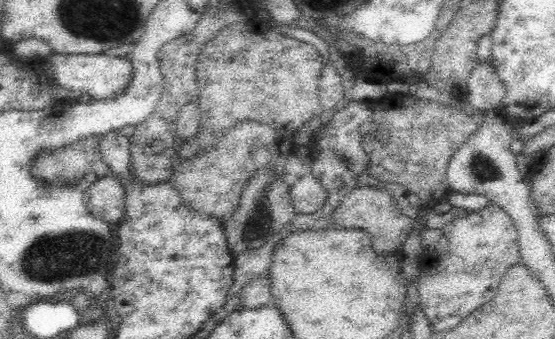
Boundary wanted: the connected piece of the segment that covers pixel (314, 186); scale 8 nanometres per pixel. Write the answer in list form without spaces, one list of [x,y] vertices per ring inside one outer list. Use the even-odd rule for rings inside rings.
[[[307,174],[290,186],[289,202],[296,214],[308,215],[319,210],[327,199],[327,191],[321,186],[321,181]]]

